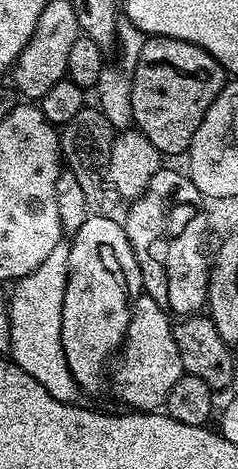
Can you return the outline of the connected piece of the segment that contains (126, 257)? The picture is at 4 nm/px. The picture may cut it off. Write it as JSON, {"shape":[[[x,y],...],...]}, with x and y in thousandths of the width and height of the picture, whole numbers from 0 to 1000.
{"shape":[[[366,458],[353,465],[315,507],[290,514],[298,533],[273,655],[256,672],[256,740],[273,740],[273,774],[319,821],[361,840],[408,836],[433,812],[441,821],[441,797],[458,787],[445,770],[462,772],[504,751],[550,687],[550,652],[588,631],[601,597],[592,569],[576,569],[559,527],[542,527],[513,478],[479,461]]]}

